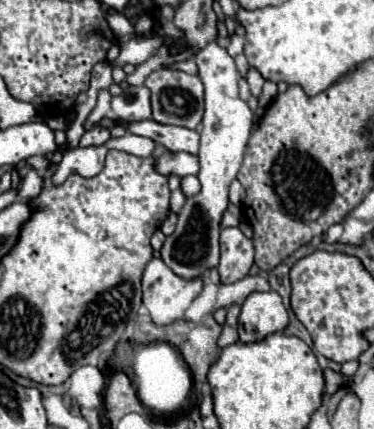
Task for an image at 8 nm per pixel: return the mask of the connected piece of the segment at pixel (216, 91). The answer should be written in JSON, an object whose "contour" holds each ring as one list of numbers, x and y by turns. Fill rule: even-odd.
{"contour":[[216,41,208,43,196,57,200,69,200,81,206,89,206,111,202,119,202,141,200,141,200,193,188,197,184,207,178,213,176,231,166,237,162,245,162,261,182,279,196,279,202,277,208,269,218,267,220,261,220,221,228,207,228,187,236,179,238,169,242,165,242,155,248,145,252,133,252,111,250,107,238,97,238,79,240,73,236,69,234,59,228,55,224,47],[218,123,218,129,214,125]]}

